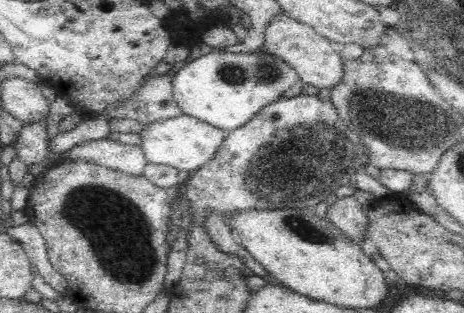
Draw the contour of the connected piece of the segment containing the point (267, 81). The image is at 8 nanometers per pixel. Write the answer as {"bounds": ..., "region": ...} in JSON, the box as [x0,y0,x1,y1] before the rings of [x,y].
{"bounds":[171,49,298,133],"region":[[[208,49],[197,52],[175,68],[171,95],[184,115],[231,133],[258,111],[280,100],[280,96],[298,80],[294,68],[264,50],[234,53]]]}

